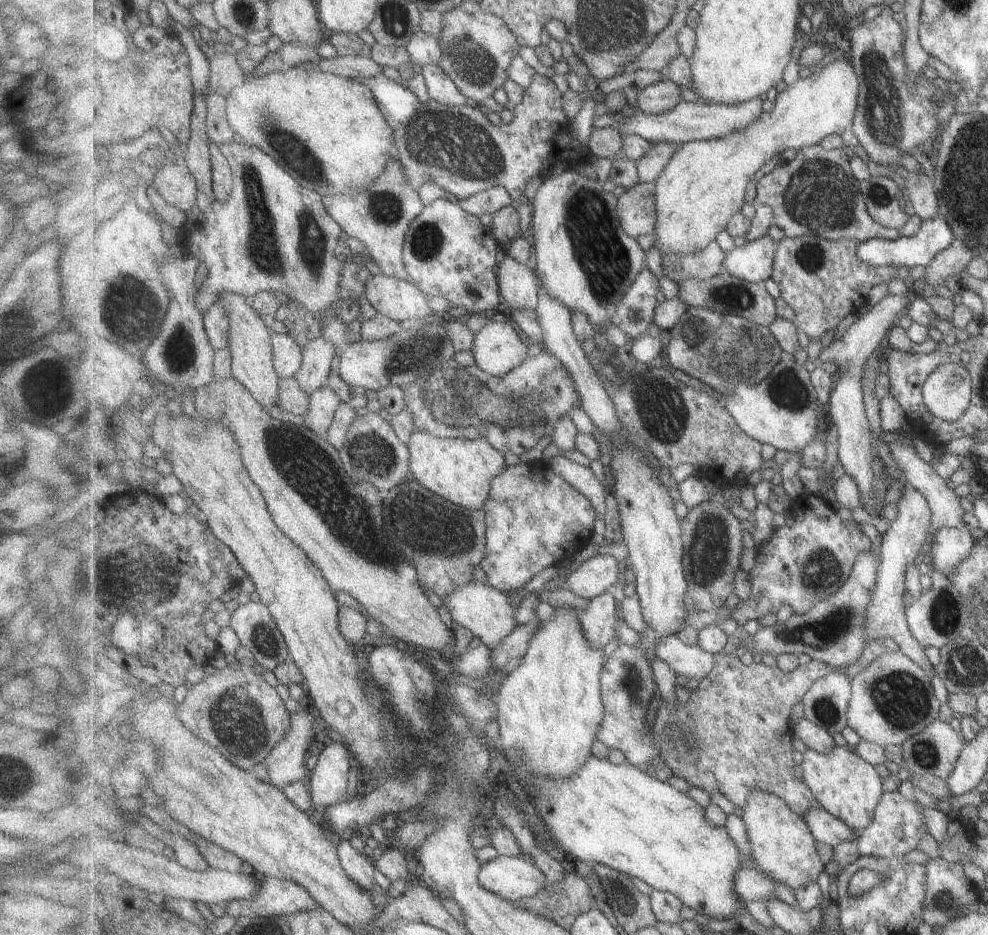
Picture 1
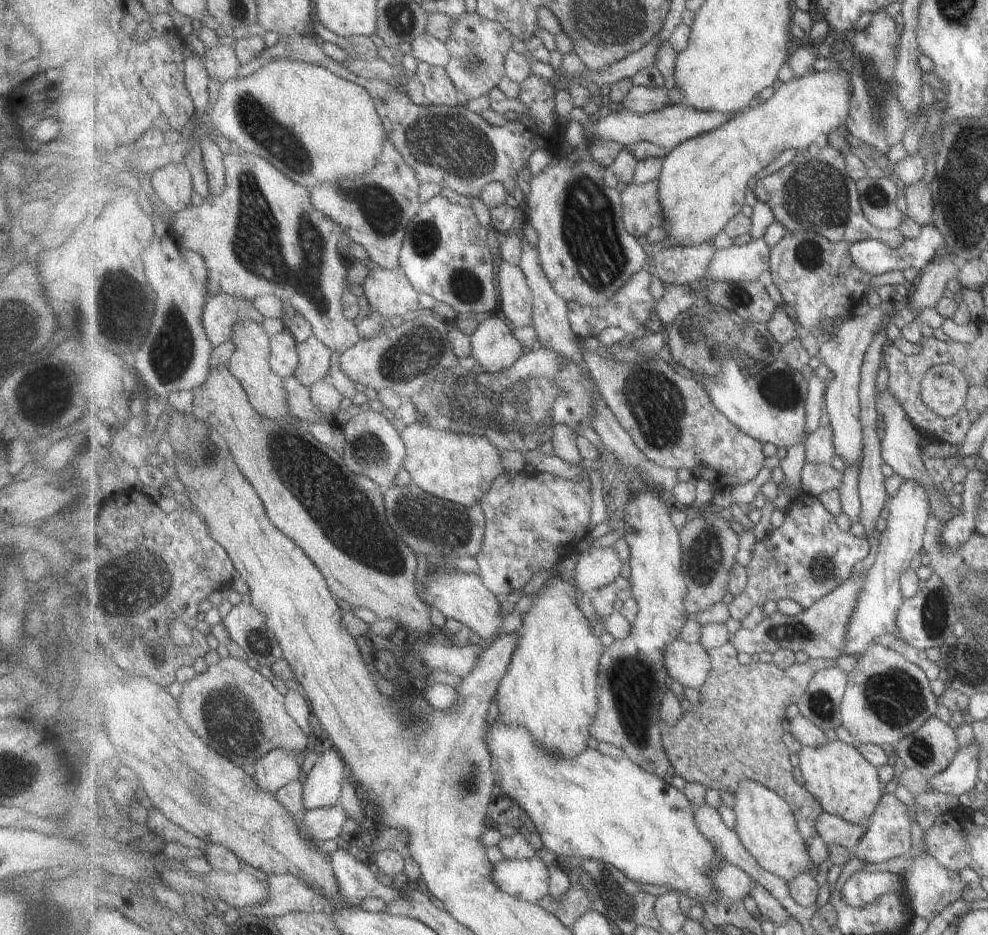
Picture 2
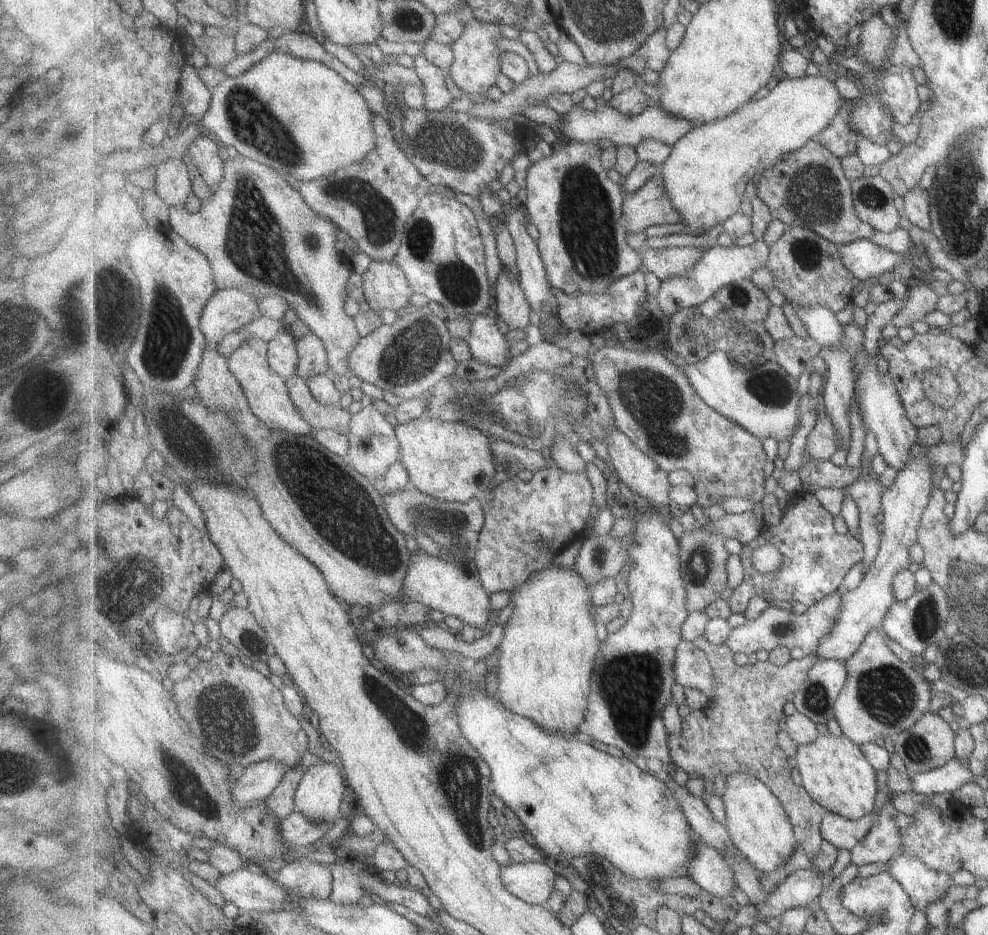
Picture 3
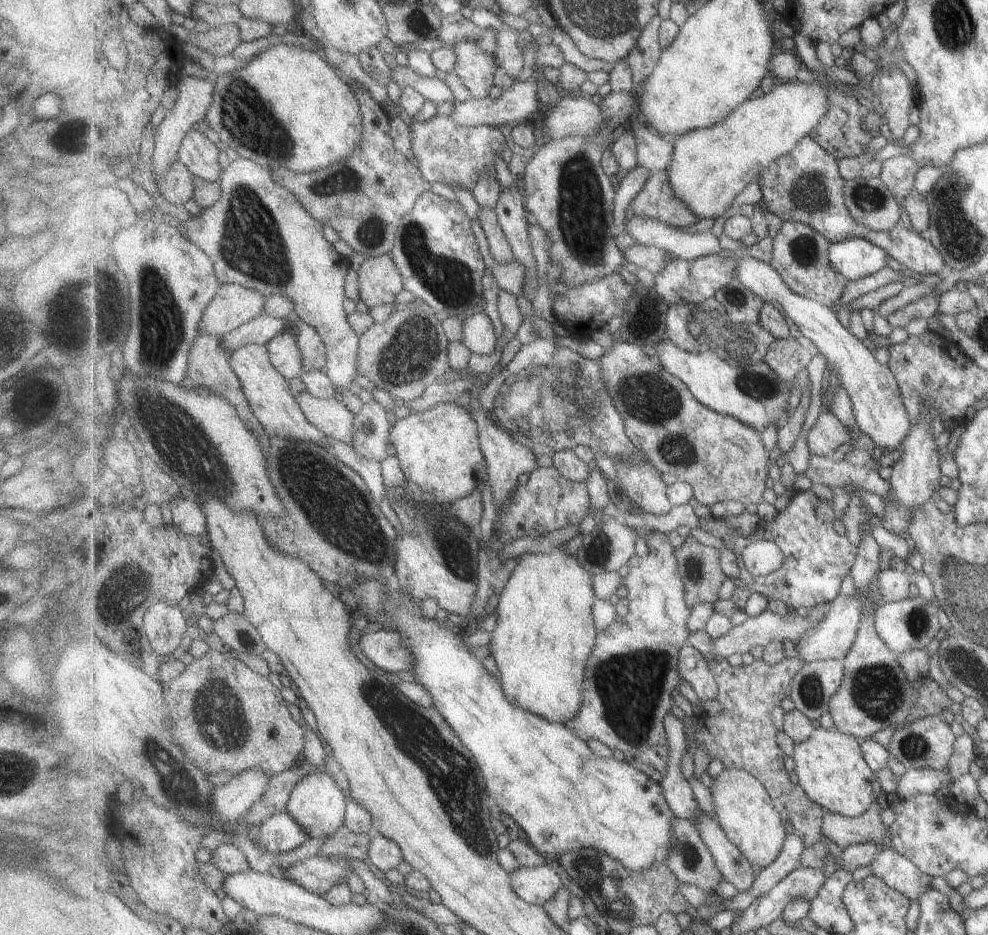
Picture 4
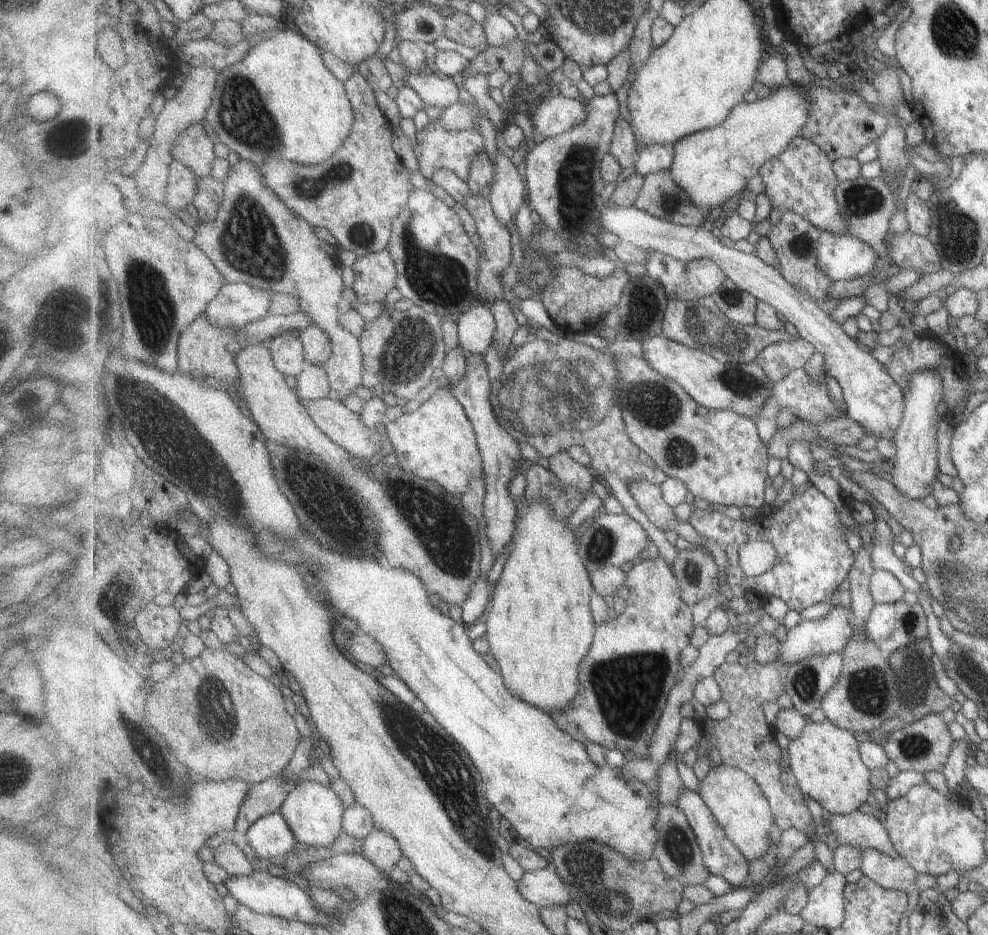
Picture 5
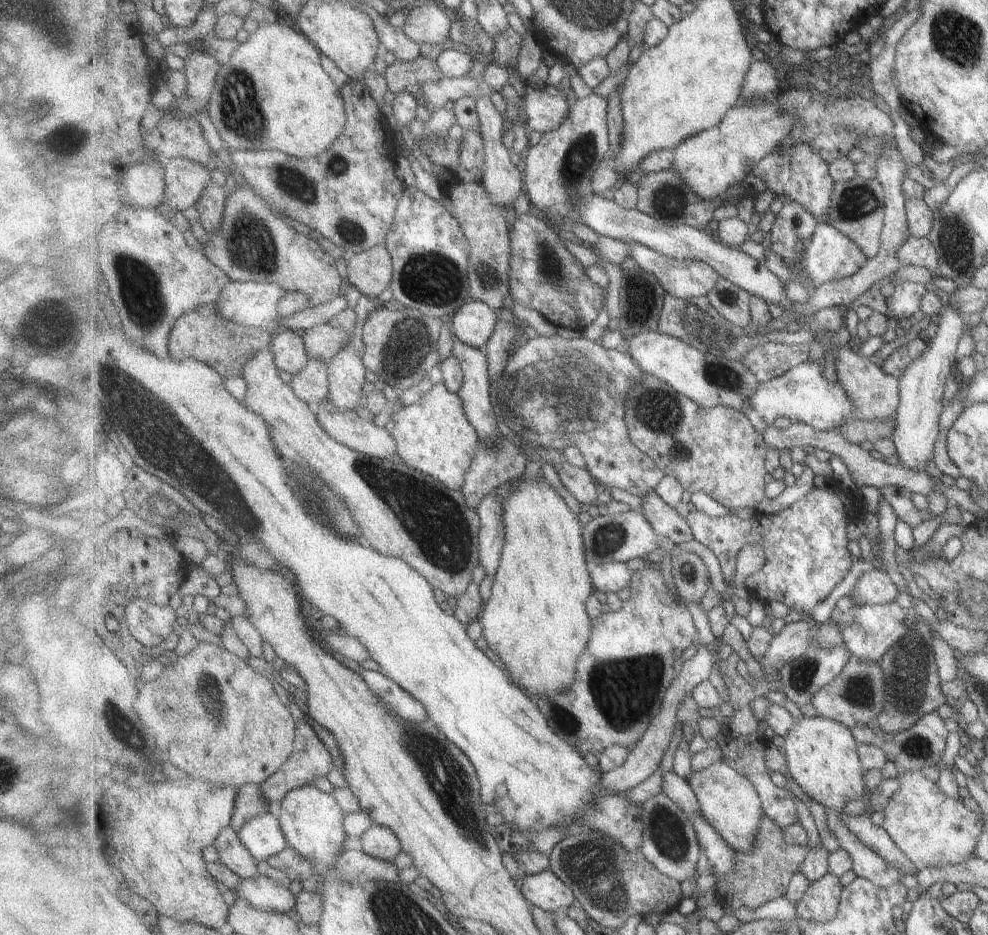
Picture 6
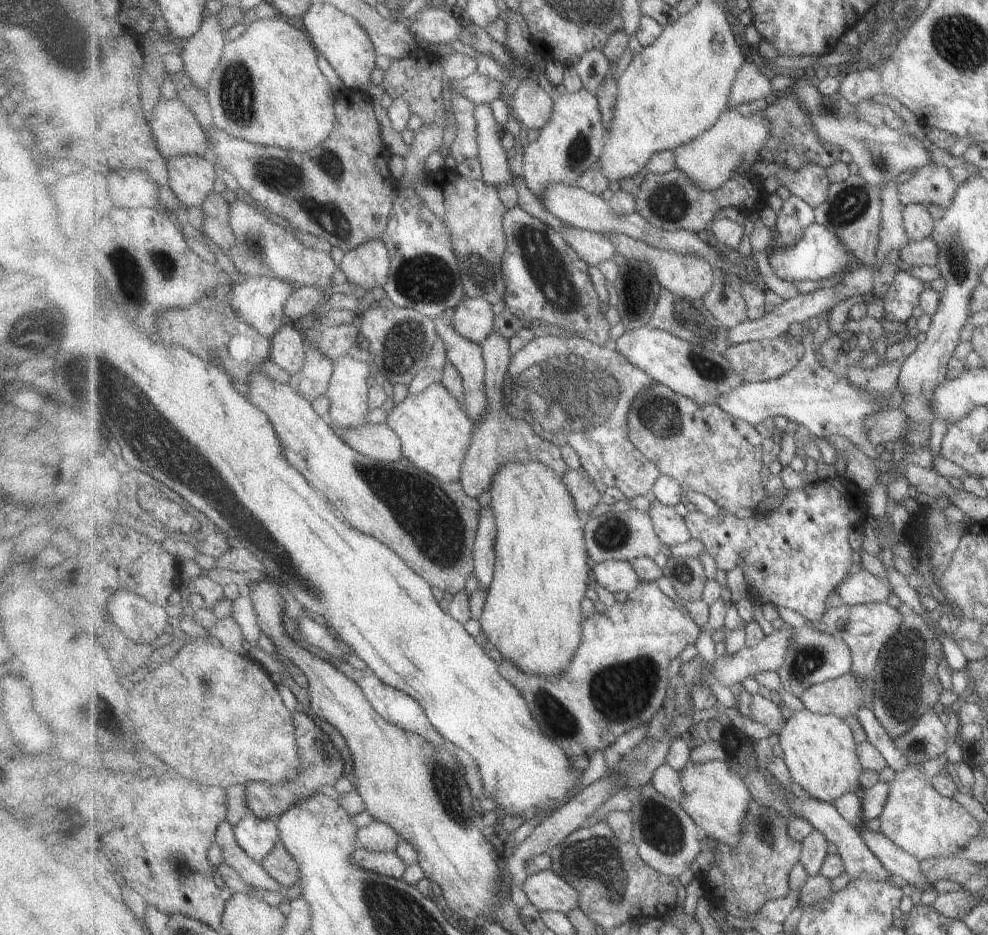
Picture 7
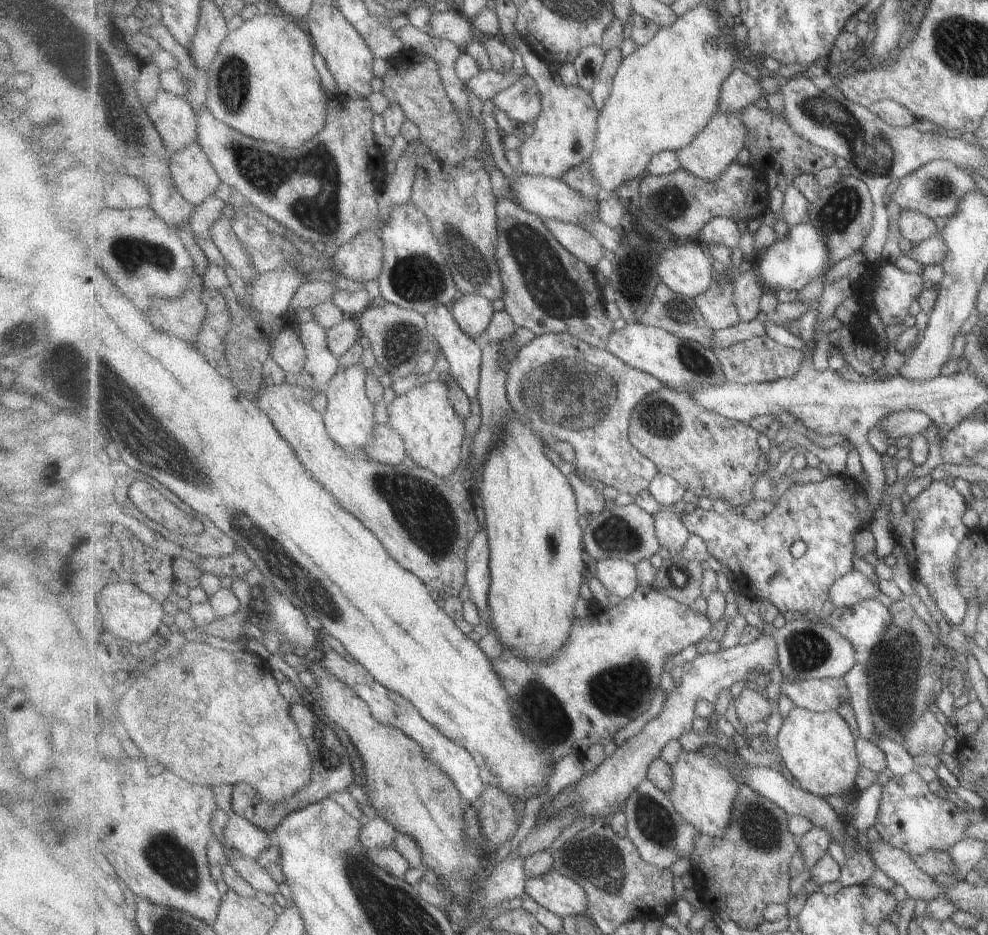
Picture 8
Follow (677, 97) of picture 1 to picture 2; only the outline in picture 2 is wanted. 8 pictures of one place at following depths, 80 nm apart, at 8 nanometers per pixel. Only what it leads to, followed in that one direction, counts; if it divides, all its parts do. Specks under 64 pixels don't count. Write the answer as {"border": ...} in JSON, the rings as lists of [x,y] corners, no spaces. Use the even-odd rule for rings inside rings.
{"border":[[[637,82],[631,87],[621,104],[632,113],[648,113],[671,105],[669,102],[671,98],[667,87],[649,87]]]}

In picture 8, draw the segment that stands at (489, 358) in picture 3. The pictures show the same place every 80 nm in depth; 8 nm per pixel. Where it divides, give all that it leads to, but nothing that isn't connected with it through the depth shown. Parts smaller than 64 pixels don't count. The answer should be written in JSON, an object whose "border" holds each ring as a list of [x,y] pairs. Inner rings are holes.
{"border":[[[477,293],[459,294],[451,305],[452,313],[459,326],[477,341],[484,340],[484,332],[489,328],[495,310],[493,302]]]}

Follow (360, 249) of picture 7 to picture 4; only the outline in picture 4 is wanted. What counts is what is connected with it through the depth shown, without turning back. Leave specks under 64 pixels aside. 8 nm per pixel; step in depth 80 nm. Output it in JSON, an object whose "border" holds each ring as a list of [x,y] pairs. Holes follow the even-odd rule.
{"border":[[[391,254],[368,257],[362,262],[357,273],[359,298],[361,298],[361,303],[364,307],[381,306],[381,304],[393,304],[395,307],[398,307],[393,302],[395,302],[397,294],[407,290],[407,288],[404,278]]]}

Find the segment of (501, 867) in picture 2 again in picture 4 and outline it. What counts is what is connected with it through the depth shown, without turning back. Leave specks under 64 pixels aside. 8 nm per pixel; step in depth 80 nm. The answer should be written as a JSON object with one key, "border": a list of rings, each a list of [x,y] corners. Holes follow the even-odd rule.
{"border":[[[545,863],[540,867],[523,867],[511,873],[511,886],[525,902],[532,905],[544,904],[563,888],[561,876]]]}

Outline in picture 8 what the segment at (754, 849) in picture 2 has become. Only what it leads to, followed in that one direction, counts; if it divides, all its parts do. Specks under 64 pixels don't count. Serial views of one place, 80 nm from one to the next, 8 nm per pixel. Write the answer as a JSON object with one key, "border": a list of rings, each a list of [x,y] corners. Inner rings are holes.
{"border":[[[683,751],[671,768],[674,785],[667,794],[678,813],[701,834],[724,838],[732,824],[736,801],[740,796],[740,784],[731,776],[729,768],[715,757],[695,751]]]}

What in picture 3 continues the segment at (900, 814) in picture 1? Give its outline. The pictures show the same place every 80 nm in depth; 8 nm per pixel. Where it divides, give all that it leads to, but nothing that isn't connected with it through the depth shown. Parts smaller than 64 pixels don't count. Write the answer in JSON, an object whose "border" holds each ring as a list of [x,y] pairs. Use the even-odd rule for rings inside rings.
{"border":[[[891,801],[885,803],[878,812],[876,824],[850,851],[851,863],[855,863],[857,867],[869,863],[887,863],[889,859],[906,852],[902,828],[895,822],[897,814],[899,811]]]}

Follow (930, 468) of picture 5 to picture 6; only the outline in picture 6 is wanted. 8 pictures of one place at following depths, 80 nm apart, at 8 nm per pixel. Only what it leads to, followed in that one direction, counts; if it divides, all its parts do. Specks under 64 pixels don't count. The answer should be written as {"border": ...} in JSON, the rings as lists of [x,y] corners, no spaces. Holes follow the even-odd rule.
{"border":[[[947,301],[945,312],[937,318],[936,335],[929,340],[924,355],[912,362],[900,378],[900,408],[892,436],[899,464],[916,471],[926,471],[929,461],[935,460],[936,442],[940,436],[939,416],[947,404],[943,399],[949,372],[956,362],[957,344],[964,335],[963,315]]]}

